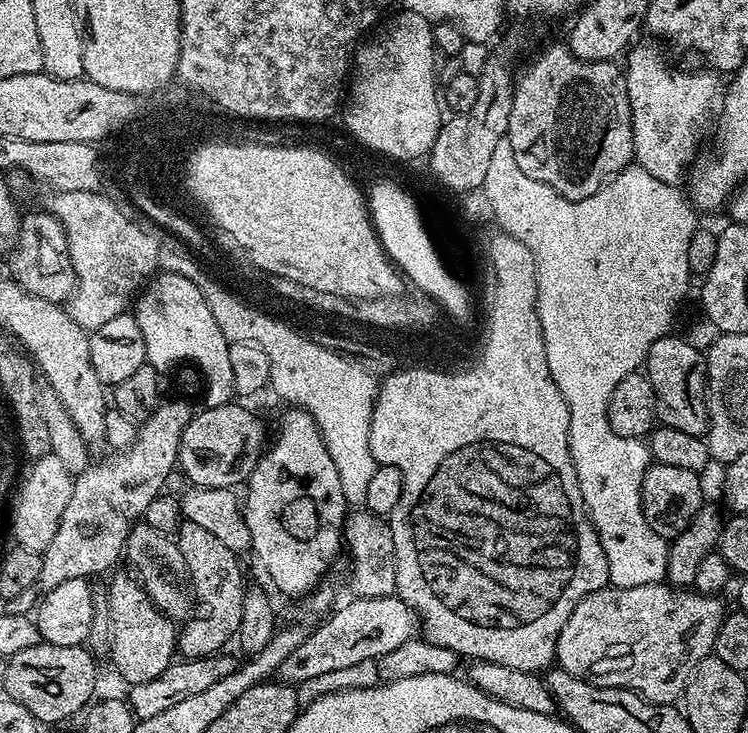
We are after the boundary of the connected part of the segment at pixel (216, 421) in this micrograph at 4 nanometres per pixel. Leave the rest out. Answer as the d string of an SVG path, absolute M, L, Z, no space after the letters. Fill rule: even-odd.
M229 402L197 411L192 421L182 430L179 471L184 471L187 482L194 488L230 488L243 485L254 466L264 455L264 424L248 408Z

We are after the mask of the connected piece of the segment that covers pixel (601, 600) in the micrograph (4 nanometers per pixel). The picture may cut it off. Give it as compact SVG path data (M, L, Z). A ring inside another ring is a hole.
M667 582L634 586L633 588L613 588L611 586L599 588L597 592L592 592L586 598L582 598L582 602L578 602L578 606L574 606L570 618L566 618L566 626L562 626L562 630L558 634L555 663L562 670L574 674L578 679L589 680L591 684L596 684L600 688L628 688L655 704L676 704L683 697L688 679L694 674L697 666L706 657L713 655L712 647L716 641L718 626L722 626L726 615L726 607L724 608L720 599L719 595L704 596L698 591L677 588Z

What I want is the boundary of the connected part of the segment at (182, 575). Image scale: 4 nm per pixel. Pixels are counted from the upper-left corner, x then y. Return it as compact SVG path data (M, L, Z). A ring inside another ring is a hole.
M137 522L133 524L132 530L128 534L126 560L127 556L129 562L136 567L135 575L144 591L151 597L156 611L164 613L173 622L187 621L193 611L191 608L194 608L194 600L190 595L186 562L178 550L175 539L171 535L152 529L145 522Z

